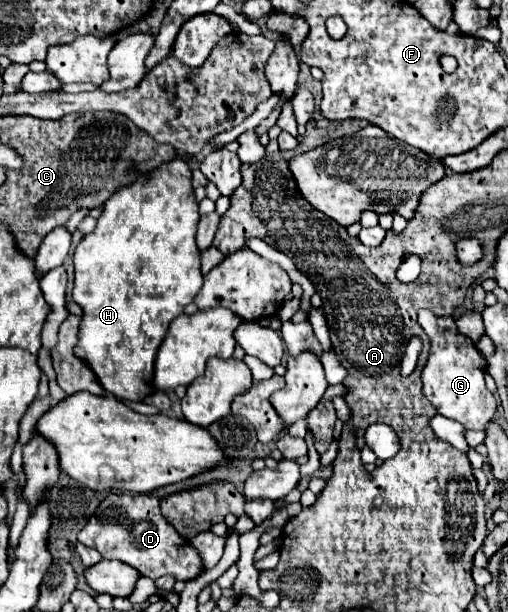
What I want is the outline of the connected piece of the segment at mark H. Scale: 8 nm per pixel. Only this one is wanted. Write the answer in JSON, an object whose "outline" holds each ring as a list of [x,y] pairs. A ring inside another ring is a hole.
{"outline":[[[174,159],[146,175],[138,175],[138,181],[130,187],[118,189],[118,193],[104,203],[96,229],[88,233],[74,251],[76,279],[72,299],[82,309],[74,355],[94,369],[104,391],[112,393],[116,399],[144,401],[148,395],[156,393],[150,385],[154,377],[156,351],[170,321],[184,313],[184,305],[188,305],[202,287],[196,247],[198,219],[200,215],[190,183],[190,167],[182,159]]]}

